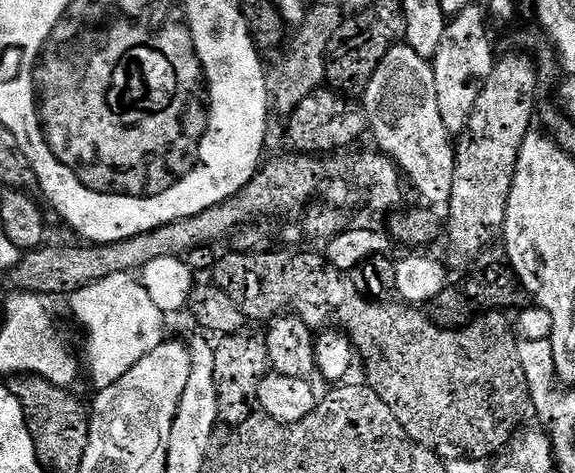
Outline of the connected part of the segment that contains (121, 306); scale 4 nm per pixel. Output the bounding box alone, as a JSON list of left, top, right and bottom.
[68,273,167,390]

